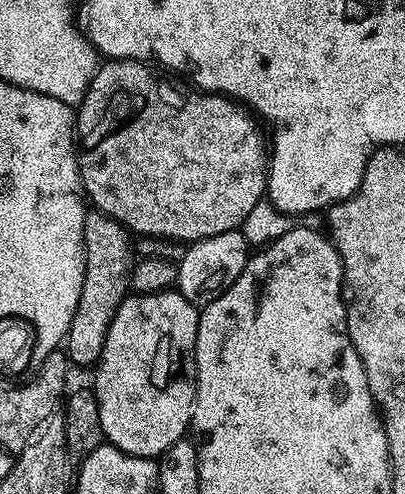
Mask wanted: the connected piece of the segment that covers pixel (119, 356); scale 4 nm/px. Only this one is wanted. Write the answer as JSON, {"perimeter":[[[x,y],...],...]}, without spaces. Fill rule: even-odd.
{"perimeter":[[[178,290],[138,292],[124,297],[106,330],[106,342],[94,368],[94,391],[107,443],[131,456],[158,458],[167,448],[174,446],[174,442],[185,439],[196,401],[196,339],[199,321],[200,308],[190,303]]]}

